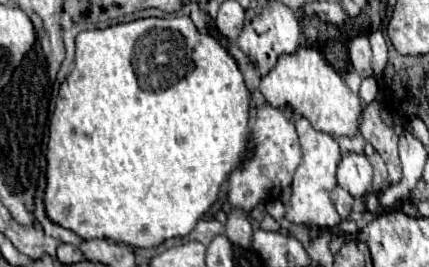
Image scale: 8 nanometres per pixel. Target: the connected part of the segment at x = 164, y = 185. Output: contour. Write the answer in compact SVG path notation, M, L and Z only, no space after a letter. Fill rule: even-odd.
M190 17L176 19L138 19L124 25L114 25L108 29L84 31L76 37L76 61L74 71L62 83L56 106L50 118L50 139L46 153L46 191L44 191L44 207L46 215L52 223L74 231L80 239L110 239L116 243L130 245L134 249L158 247L166 239L186 237L196 221L216 203L218 193L226 177L240 165L240 157L246 149L246 129L250 117L250 93L244 85L242 73L236 61L228 55L228 51L210 35L200 33Z

